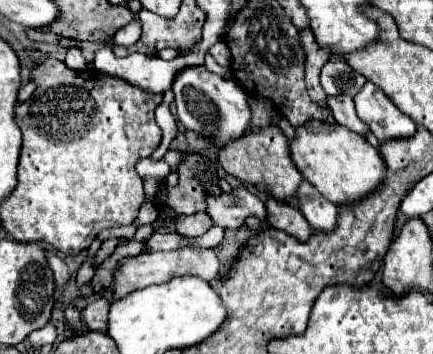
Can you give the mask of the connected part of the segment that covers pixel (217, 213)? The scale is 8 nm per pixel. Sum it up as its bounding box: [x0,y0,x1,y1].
[207,187,267,229]

